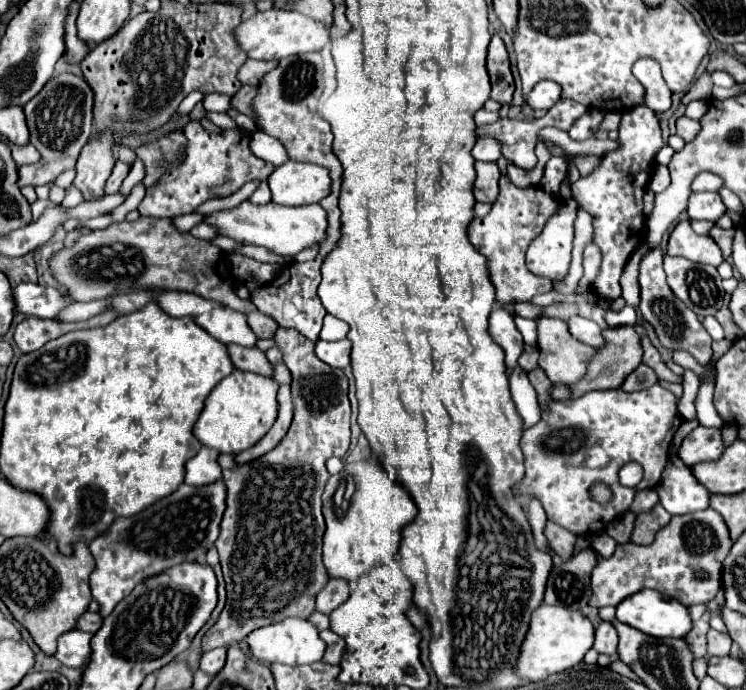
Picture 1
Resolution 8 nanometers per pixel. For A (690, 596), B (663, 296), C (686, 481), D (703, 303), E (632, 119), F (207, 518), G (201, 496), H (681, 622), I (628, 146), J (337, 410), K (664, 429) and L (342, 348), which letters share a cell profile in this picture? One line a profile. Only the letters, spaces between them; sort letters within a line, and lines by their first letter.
A
B
C
D
E I
F G
H
J
K
L

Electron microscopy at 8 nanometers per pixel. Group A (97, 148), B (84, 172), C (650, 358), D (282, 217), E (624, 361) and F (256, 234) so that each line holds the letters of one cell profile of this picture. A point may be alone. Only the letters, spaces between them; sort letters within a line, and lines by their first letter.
A B
C
D F
E

